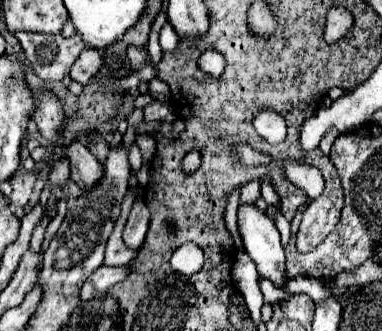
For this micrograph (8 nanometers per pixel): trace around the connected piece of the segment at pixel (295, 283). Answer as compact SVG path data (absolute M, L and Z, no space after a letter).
M298 276L298 278L290 278L288 282L288 288L286 288L290 294L296 294L296 292L304 292L308 296L312 296L314 302L318 300L324 300L324 298L330 298L330 292L318 282L318 280L312 280L312 278L306 278L306 276Z

